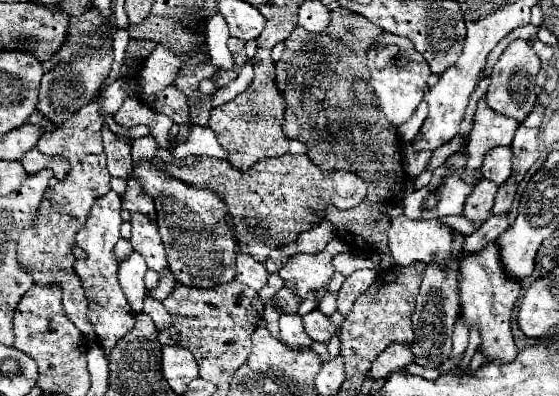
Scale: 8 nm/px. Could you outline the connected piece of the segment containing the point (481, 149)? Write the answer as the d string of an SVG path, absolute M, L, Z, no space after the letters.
M485 99L479 101L477 113L475 113L475 123L469 135L467 143L467 165L463 169L463 181L469 185L477 185L481 179L481 167L483 159L489 149L497 145L509 145L513 141L513 135L519 127L517 119L503 117L495 113L491 107L487 107Z

